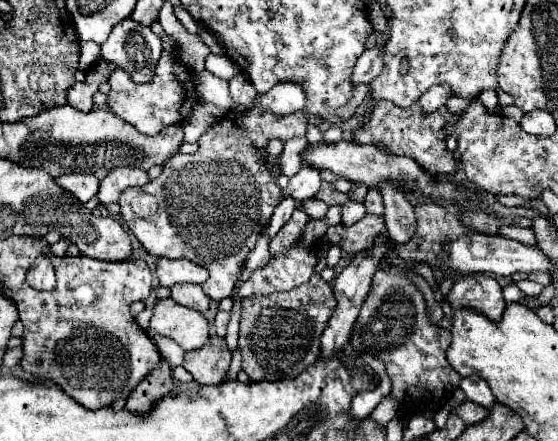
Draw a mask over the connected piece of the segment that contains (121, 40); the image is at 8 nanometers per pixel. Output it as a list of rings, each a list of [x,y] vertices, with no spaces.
[[[124,18],[102,44],[102,58],[126,68],[134,80],[146,82],[156,68],[160,50],[160,38],[148,26],[142,26],[132,18]]]

